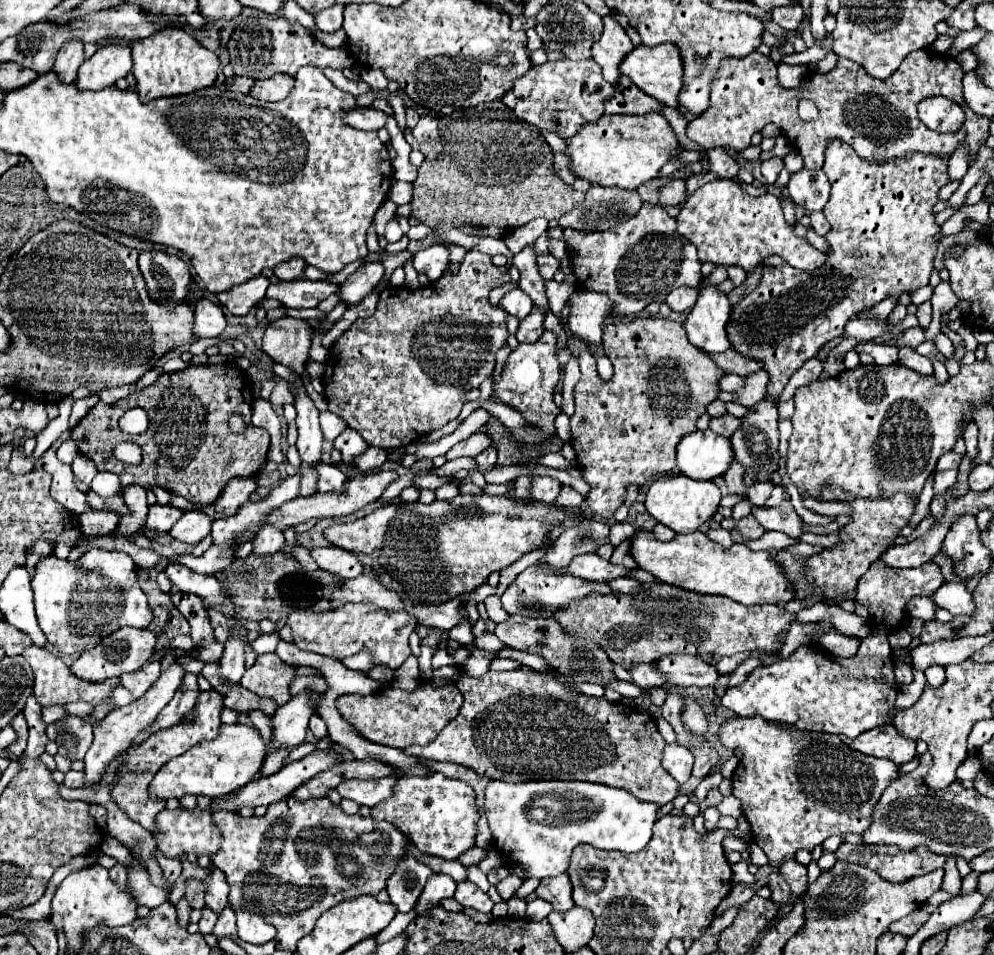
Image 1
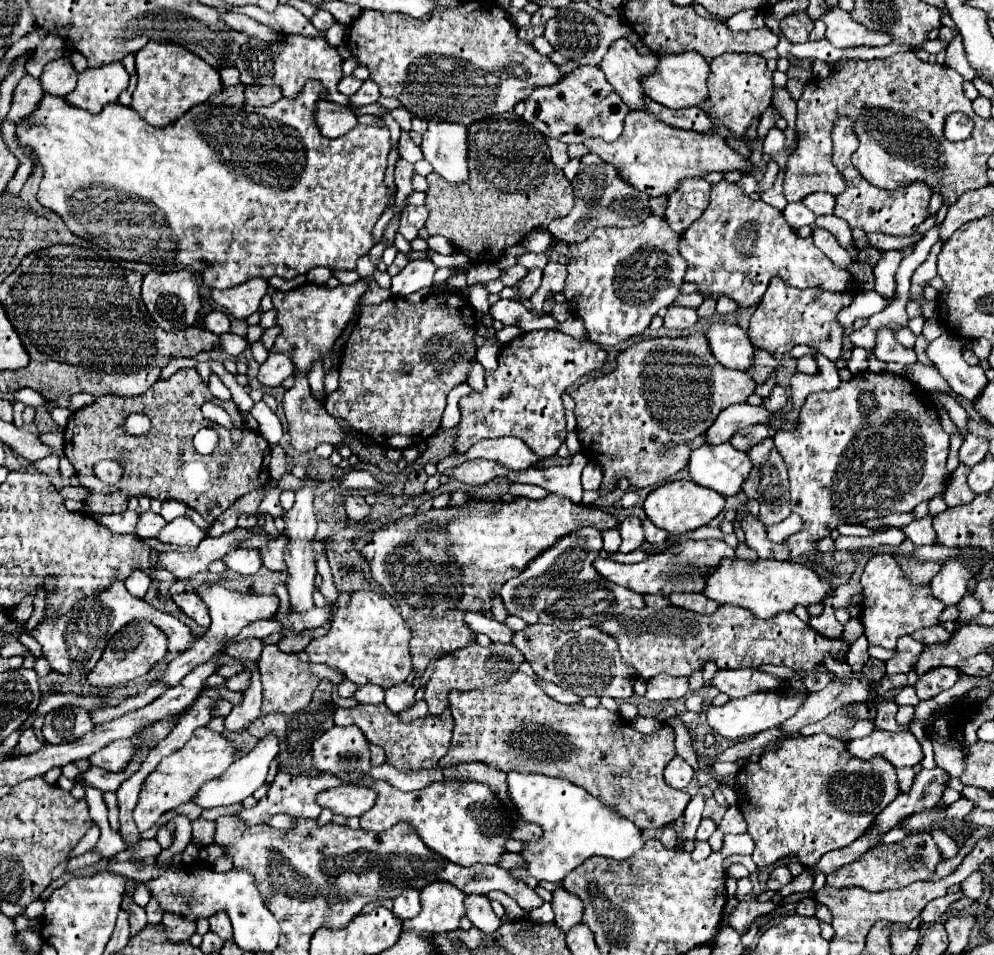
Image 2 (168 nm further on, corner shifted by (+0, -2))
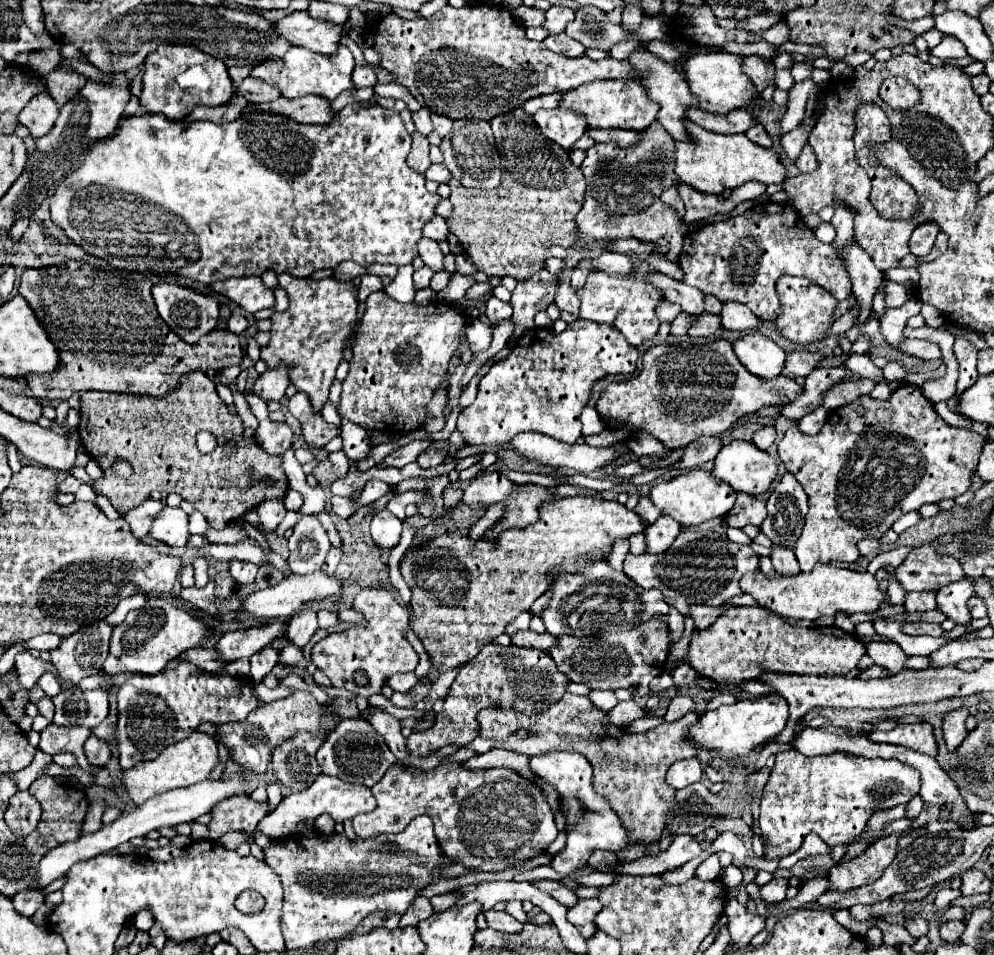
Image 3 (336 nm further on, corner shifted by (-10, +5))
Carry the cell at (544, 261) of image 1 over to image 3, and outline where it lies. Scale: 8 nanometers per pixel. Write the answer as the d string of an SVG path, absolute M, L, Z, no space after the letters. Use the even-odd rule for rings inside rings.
M520 281L516 289L512 291L512 325L514 325L514 337L518 339L524 331L534 327L534 315L538 311L544 311L550 303L554 303L556 293L552 293L552 287L542 281Z

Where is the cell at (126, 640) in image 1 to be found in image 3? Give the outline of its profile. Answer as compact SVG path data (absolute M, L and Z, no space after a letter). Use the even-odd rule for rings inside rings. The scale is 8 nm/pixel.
M154 597L148 599L142 609L130 611L124 623L114 627L110 639L110 653L102 669L110 675L118 675L118 673L156 675L166 667L168 661L176 659L184 651L202 647L208 637L210 637L210 627L204 625L200 619L192 617L184 609L174 607L166 599Z

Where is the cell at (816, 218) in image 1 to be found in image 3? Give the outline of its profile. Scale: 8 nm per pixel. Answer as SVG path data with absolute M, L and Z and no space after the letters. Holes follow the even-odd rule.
M856 243L844 249L844 259L846 259L850 279L852 279L852 293L862 305L858 322L846 332L848 339L853 343L859 335L860 327L872 313L872 299L882 285L882 271L878 271L872 265L868 253L864 253L864 249L860 249L860 245Z

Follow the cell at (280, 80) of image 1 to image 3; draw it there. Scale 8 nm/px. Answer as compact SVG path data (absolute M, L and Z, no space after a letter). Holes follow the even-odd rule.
M246 77L236 87L236 95L242 95L248 103L264 103L264 101L276 101L280 97L280 91L274 85L268 85L266 81Z

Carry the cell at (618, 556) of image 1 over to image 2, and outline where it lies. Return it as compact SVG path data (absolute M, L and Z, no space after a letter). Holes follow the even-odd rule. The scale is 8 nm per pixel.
M630 516L620 524L620 536L622 536L622 544L620 544L620 552L632 552L636 548L640 548L644 544L644 528L640 518Z

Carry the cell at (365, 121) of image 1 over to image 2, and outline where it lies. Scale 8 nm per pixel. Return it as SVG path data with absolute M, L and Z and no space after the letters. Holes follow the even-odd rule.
M322 100L322 104L318 104L316 120L318 120L318 128L322 130L322 134L330 138L338 138L350 132L358 124L358 118L348 106L334 104L328 100Z

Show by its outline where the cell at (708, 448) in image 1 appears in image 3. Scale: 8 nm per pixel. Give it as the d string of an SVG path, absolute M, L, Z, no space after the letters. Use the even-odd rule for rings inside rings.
M732 441L730 445L722 447L714 461L714 471L712 475L720 481L726 481L734 491L738 493L748 493L748 495L762 495L770 489L772 481L776 479L776 459L768 455L766 451L760 451L756 445L746 443L746 441Z

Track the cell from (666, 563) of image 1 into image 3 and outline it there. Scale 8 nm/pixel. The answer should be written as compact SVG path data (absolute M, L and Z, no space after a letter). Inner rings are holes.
M816 563L810 573L800 573L792 577L774 577L772 581L764 573L746 573L740 581L744 593L750 593L760 607L770 609L780 617L796 619L818 619L822 615L836 613L878 613L878 609L888 601L886 589L880 587L876 575L858 573L852 569L836 567L830 563Z

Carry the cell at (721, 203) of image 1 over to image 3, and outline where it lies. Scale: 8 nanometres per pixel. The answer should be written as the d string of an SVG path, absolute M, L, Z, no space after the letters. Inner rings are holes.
M766 203L752 207L732 219L690 231L684 243L678 257L678 265L684 271L682 281L702 293L714 295L722 303L744 303L762 321L776 321L776 317L780 317L780 301L774 283L782 275L808 277L838 301L846 299L852 291L850 277L836 259L832 245L818 241L792 205Z

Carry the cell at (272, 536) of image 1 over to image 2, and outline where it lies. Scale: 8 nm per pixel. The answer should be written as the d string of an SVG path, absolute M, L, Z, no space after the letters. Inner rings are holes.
M238 548L238 552L230 552L230 556L226 556L224 562L234 572L256 574L262 566L262 554L260 548Z

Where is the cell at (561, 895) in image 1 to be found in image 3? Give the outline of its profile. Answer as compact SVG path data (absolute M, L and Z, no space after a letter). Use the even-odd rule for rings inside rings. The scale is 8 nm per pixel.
M580 899L572 909L568 909L568 921L582 933L582 937L590 939L596 933L594 917L600 913L602 903L598 899Z

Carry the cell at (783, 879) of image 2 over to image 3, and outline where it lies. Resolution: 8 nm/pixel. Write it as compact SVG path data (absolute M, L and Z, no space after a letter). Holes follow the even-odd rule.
M774 877L770 883L766 883L766 885L760 887L760 899L766 905L780 903L780 901L786 899L786 891L788 891L788 881L782 879L782 877Z

